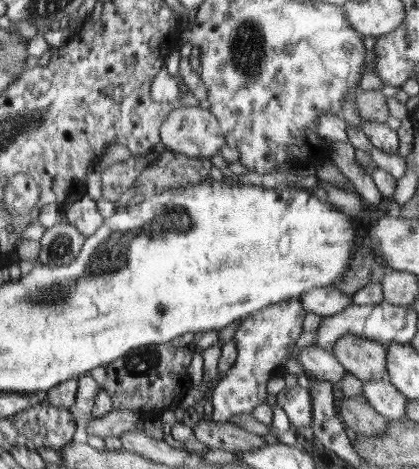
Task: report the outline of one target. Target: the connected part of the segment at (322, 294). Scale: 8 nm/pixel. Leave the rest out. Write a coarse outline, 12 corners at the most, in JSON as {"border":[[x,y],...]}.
{"border":[[334,284],[304,292],[304,313],[332,316],[353,302]]}

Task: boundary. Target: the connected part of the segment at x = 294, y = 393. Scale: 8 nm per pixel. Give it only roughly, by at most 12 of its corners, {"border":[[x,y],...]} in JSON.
{"border":[[296,385],[280,406],[293,429],[312,427],[312,396]]}

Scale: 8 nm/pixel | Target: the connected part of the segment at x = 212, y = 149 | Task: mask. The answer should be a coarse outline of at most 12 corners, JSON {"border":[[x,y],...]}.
{"border":[[204,108],[174,110],[161,147],[186,156],[226,146],[218,119]]}

